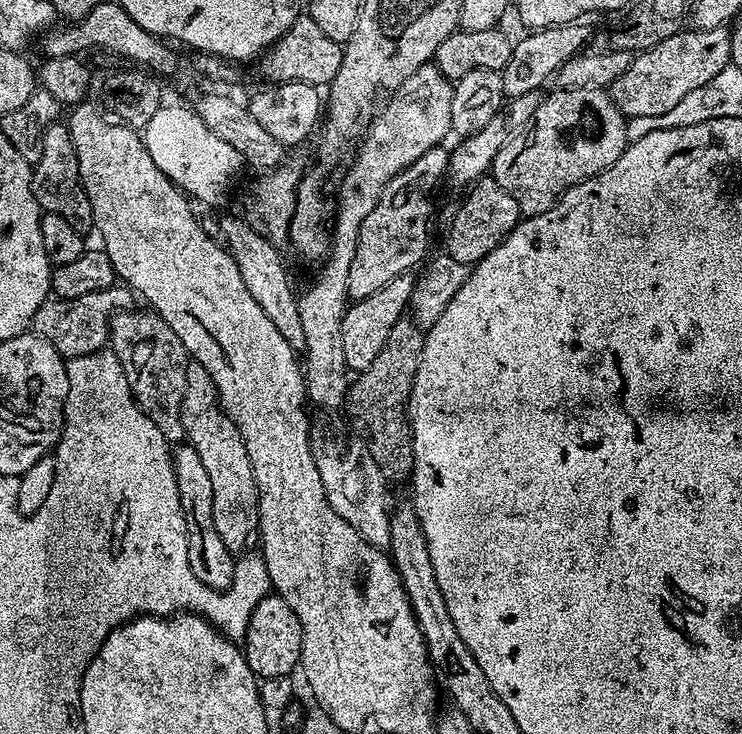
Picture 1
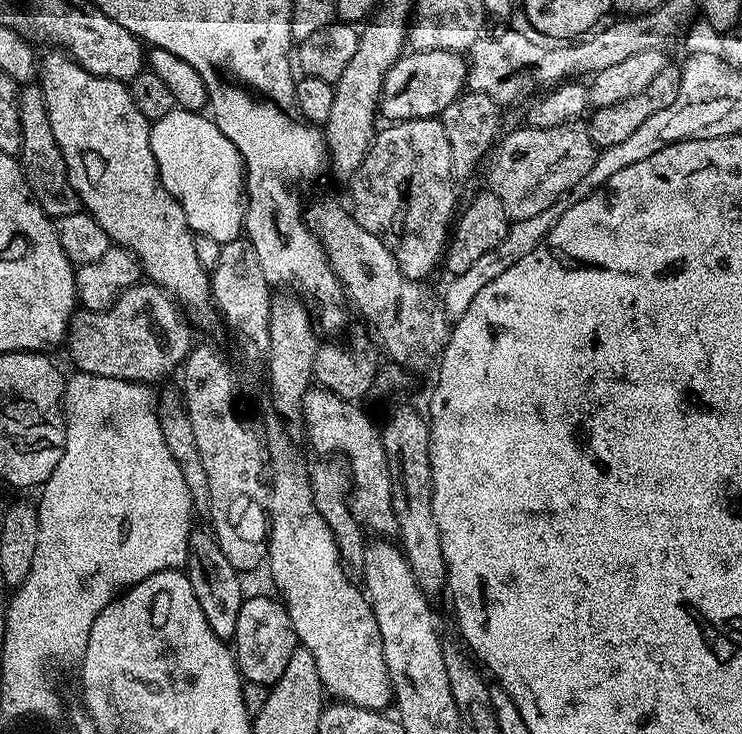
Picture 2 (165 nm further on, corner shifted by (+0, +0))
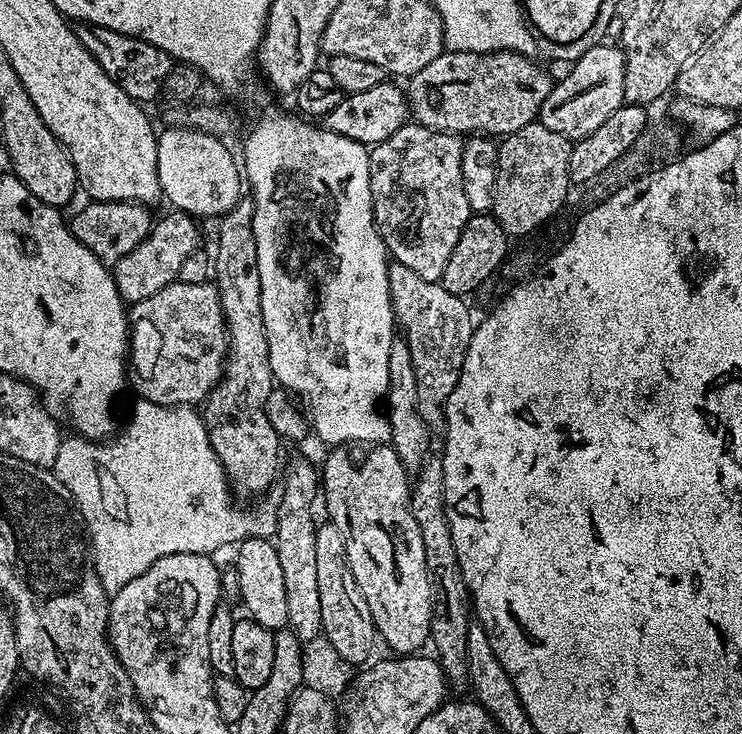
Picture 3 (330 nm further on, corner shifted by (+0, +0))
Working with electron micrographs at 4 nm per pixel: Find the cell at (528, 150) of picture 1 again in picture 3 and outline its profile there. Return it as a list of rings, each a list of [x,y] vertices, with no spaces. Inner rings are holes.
[[[538,122],[522,126],[522,130],[511,132],[499,141],[498,162],[496,163],[496,189],[492,192],[491,215],[502,226],[502,230],[510,238],[528,236],[536,232],[560,207],[568,196],[570,189],[570,150],[573,141],[562,138],[562,134],[554,134],[554,130],[546,130]]]

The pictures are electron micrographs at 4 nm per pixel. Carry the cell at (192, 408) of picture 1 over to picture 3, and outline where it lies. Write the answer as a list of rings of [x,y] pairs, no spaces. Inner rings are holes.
[[[241,198],[226,215],[219,217],[218,224],[214,283],[224,311],[224,325],[228,327],[228,359],[220,380],[203,401],[202,415],[210,446],[214,446],[214,454],[218,454],[222,462],[231,491],[237,497],[252,496],[270,487],[275,476],[277,479],[282,441],[274,426],[270,426],[268,417],[268,399],[272,396],[274,381],[266,326],[262,322],[262,282],[258,278],[258,246],[254,246],[251,199]]]

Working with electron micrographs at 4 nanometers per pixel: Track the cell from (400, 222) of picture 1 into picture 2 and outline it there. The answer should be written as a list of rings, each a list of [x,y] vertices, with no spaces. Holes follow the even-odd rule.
[[[422,119],[422,120],[401,120],[400,123],[389,123],[387,126],[381,127],[377,131],[370,150],[364,159],[362,169],[362,177],[364,176],[364,216],[362,222],[366,226],[366,230],[370,230],[370,234],[381,236],[384,244],[394,254],[394,258],[398,262],[398,266],[402,270],[402,274],[406,274],[411,280],[423,281],[424,276],[428,276],[443,261],[444,254],[450,239],[450,229],[454,224],[454,217],[458,212],[458,204],[456,208],[456,188],[454,177],[452,174],[452,163],[450,162],[450,138],[446,138],[446,130],[440,125],[439,119]]]

